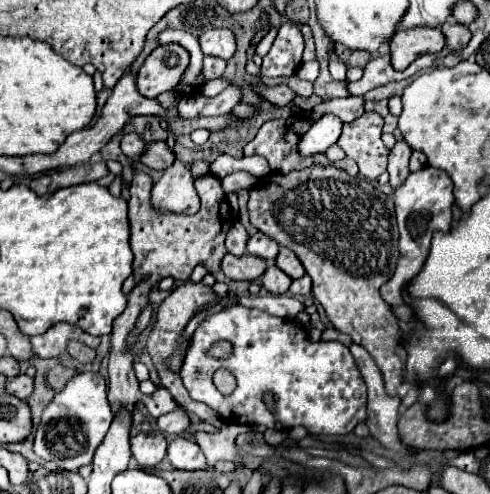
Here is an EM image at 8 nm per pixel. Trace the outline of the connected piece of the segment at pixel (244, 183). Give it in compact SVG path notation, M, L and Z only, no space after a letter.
M238 171L221 179L222 189L227 195L239 189L250 189L258 183L258 179L246 171Z

